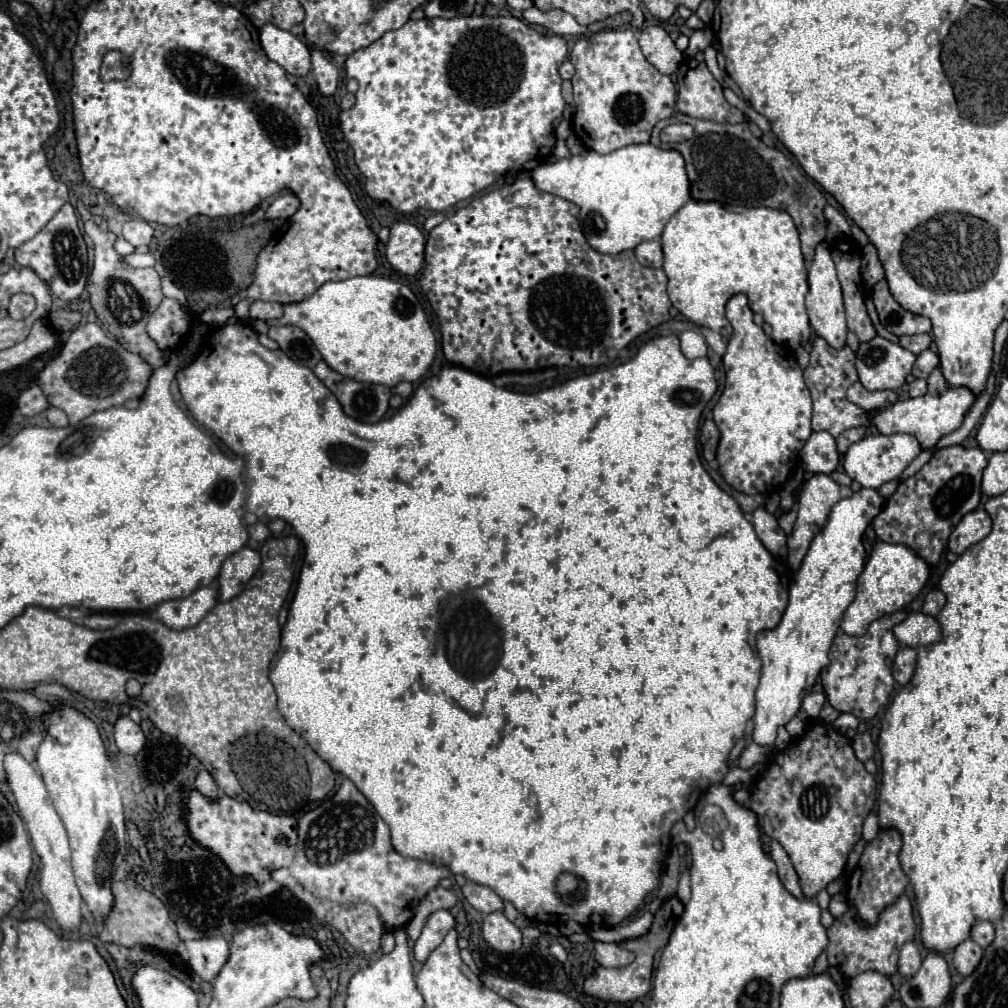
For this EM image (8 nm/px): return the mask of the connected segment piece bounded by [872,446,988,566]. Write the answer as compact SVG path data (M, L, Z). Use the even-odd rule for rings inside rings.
M948 446L934 450L930 462L926 462L914 476L900 482L896 492L888 498L884 510L874 518L872 528L882 542L906 544L916 550L920 558L928 564L938 564L942 552L946 550L948 536L952 528L960 522L962 516L976 510L982 498L982 472L988 466L988 460L980 448ZM918 534L930 536L928 548L918 548Z

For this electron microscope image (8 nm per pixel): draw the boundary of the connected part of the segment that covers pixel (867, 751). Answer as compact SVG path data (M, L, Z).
M856 734L851 740L852 748L855 756L860 762L866 762L868 758L874 756L874 741L870 738L870 734Z

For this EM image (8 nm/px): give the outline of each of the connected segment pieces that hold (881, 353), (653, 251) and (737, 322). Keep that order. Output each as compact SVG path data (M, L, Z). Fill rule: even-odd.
M886 338L862 342L856 352L858 378L866 390L896 390L904 384L916 356Z
M648 240L636 246L636 258L648 268L662 268L662 246L658 240Z
M744 294L728 300L726 318L734 328L734 336L722 358L726 386L712 410L720 430L716 460L732 488L744 494L766 494L790 476L796 466L796 454L812 434L812 398L794 352L766 338L764 330L754 324Z

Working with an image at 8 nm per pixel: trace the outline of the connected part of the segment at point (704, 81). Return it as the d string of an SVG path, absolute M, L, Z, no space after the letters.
M686 62L678 68L678 100L676 108L682 114L720 120L728 124L746 122L746 114L726 102L722 86L710 74L706 64L686 70Z

